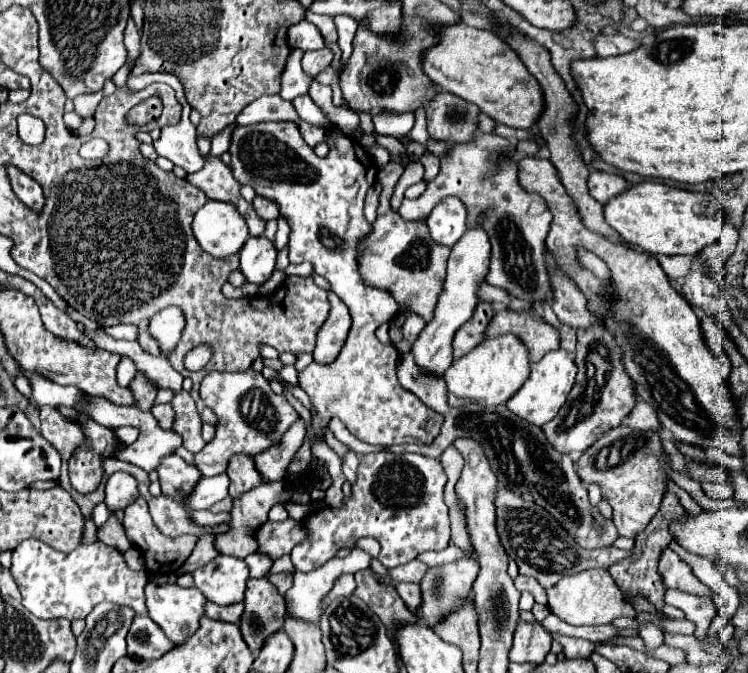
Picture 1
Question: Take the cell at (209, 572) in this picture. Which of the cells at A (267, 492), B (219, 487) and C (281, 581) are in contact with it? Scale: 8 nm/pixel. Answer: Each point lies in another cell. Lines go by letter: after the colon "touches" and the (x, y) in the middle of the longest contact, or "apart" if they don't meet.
A: touches (232, 556)
B: apart
C: apart

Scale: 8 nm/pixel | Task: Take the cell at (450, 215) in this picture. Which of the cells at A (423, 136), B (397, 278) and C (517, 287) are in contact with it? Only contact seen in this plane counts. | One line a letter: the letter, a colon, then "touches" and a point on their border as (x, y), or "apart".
A: apart
B: touches (432, 237)
C: touches (459, 201)

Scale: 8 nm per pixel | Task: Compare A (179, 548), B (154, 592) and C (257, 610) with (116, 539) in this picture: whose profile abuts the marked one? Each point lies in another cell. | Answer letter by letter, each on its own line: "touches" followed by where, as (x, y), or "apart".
A: touches (125, 533)
B: apart
C: apart

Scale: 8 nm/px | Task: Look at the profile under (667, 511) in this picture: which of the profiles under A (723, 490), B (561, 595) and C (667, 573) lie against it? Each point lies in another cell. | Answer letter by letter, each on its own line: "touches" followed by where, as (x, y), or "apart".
A: apart
B: touches (618, 586)
C: touches (657, 567)

